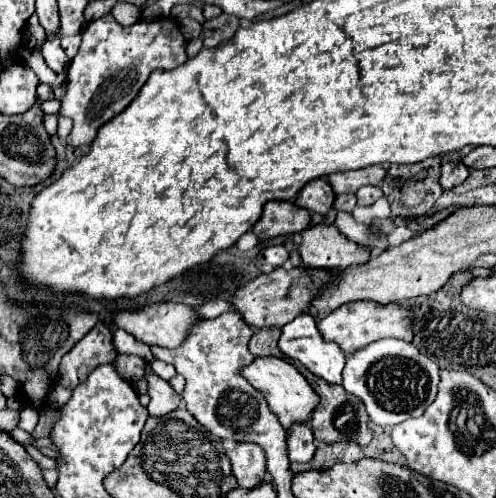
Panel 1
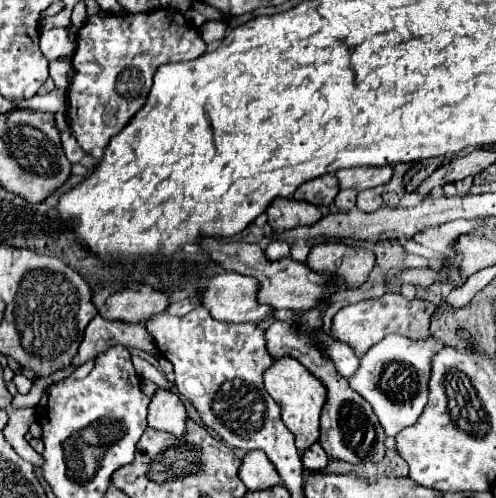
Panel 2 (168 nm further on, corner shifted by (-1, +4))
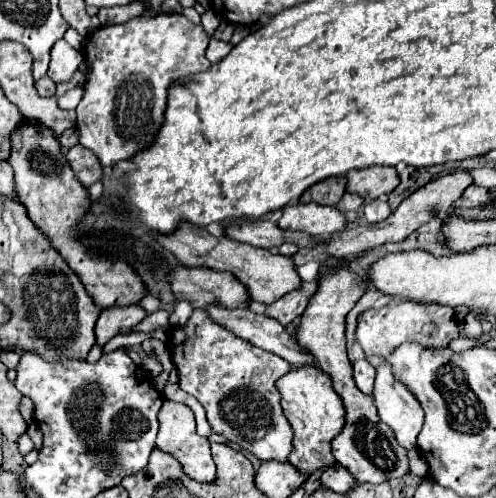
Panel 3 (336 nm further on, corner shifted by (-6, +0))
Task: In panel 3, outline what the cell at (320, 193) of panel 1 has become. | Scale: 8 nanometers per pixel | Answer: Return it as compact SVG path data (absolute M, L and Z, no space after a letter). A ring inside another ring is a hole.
M335 176L335 178L327 178L323 182L317 182L315 186L311 186L303 196L301 202L317 202L323 206L335 206L341 196L345 192L345 176Z

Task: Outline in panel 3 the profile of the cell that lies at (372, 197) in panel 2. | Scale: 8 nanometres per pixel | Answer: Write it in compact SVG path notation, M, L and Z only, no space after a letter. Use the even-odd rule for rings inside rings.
M377 198L377 200L371 200L369 204L365 204L363 214L365 214L365 220L373 224L373 222L385 220L391 214L391 208L389 208L389 204L385 200L379 200Z

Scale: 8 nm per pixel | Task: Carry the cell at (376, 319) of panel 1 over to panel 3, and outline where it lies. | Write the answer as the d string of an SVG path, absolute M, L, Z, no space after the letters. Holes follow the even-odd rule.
M395 302L379 310L369 308L357 318L355 340L367 358L385 358L403 342L419 342L425 348L445 348L453 338L459 338L459 324L449 306L423 306L417 302Z

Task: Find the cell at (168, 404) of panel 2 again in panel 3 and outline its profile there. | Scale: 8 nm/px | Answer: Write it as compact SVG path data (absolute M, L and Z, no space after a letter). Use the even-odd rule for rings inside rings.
M171 400L163 402L159 410L159 432L157 432L157 446L165 452L171 452L183 466L185 474L189 474L197 482L213 482L215 480L215 462L211 458L207 438L201 438L195 430L195 416L193 410L185 404L177 404Z

